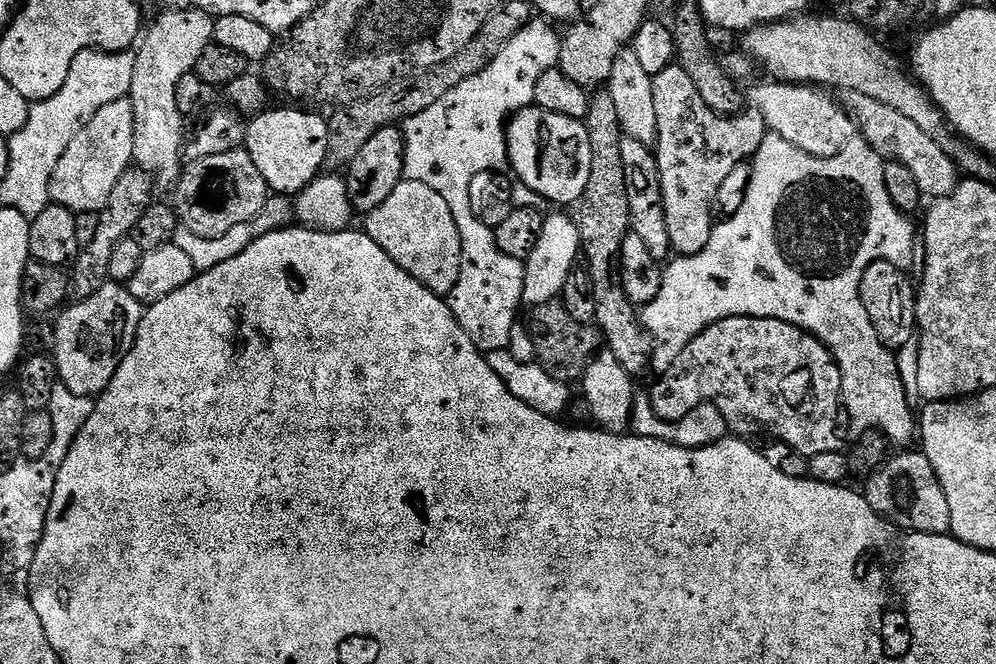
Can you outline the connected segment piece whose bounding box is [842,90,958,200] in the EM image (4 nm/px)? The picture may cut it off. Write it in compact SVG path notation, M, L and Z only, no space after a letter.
M858 90L844 92L842 103L848 109L856 122L859 135L863 143L868 144L881 158L891 158L914 174L921 197L937 200L948 196L956 189L958 183L958 169L956 163L947 156L911 118L898 114L886 102L878 102L878 98L866 98L866 94L858 94Z

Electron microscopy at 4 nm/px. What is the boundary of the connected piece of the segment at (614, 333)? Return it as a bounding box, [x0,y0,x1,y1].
[578,90,652,378]

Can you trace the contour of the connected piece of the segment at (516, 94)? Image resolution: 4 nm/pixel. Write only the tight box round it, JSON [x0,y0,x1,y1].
[402,17,561,354]

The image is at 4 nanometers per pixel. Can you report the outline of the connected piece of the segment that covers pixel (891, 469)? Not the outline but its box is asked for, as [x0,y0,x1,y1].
[866,450,952,536]

